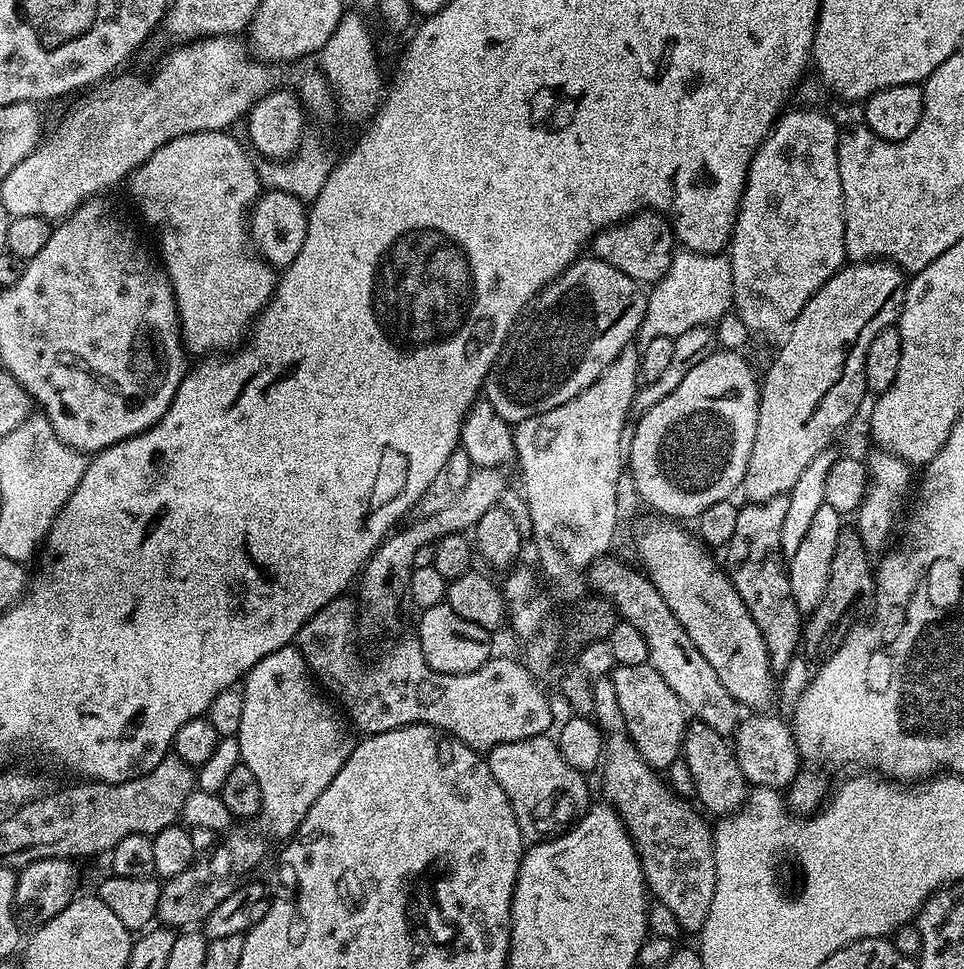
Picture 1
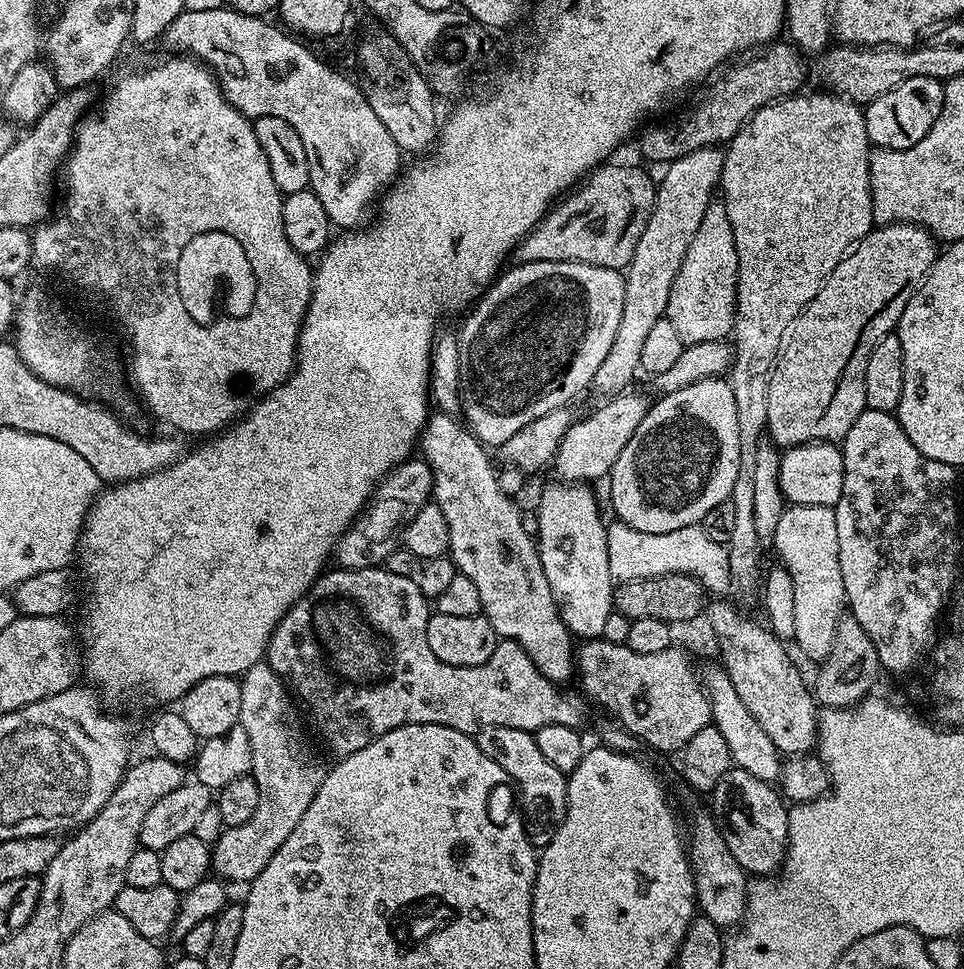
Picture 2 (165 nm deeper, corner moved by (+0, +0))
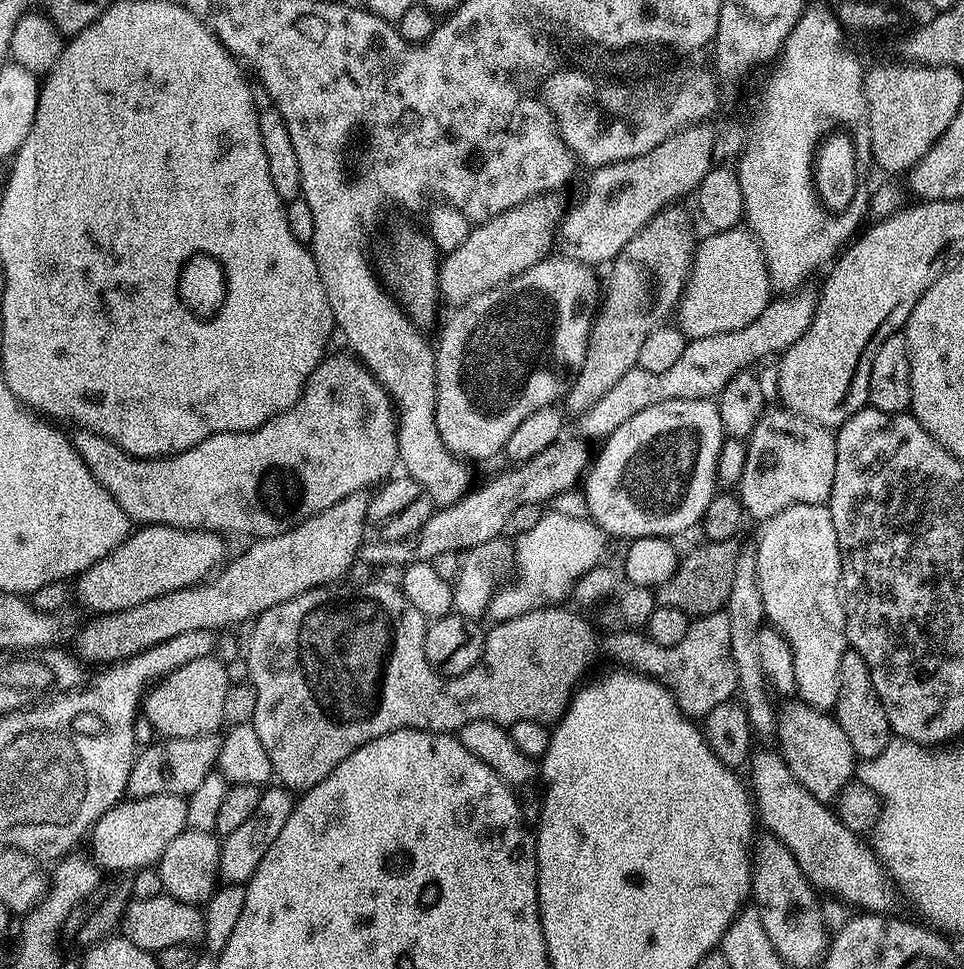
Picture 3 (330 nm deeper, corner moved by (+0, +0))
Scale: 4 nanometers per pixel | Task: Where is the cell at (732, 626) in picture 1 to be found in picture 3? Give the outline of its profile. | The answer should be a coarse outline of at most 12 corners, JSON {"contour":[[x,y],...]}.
{"contour":[[779,705],[775,737],[794,778],[835,801],[858,758],[835,715]]}

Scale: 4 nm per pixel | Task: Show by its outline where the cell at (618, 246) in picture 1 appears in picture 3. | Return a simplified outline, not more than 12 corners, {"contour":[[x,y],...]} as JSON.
{"contour":[[535,196],[439,261],[453,309],[549,259],[566,203]]}

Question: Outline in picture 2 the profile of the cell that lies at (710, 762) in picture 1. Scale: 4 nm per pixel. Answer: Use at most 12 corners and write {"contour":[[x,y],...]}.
{"contour":[[729,768],[710,811],[753,877],[779,873],[788,809],[769,781]]}

